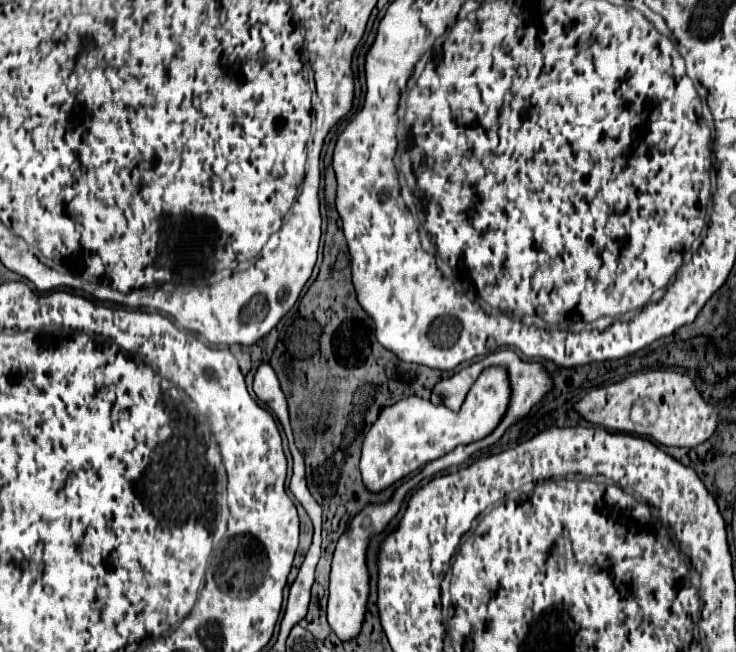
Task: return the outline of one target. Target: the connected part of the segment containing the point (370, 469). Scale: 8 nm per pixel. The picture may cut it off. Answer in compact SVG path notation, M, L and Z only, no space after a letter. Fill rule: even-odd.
M495 365L487 367L487 371L479 375L461 411L457 413L447 409L445 405L433 405L431 401L421 397L407 397L391 407L385 407L363 441L363 455L361 455L363 485L371 493L379 493L389 485L393 485L395 481L411 475L413 471L423 469L429 461L435 461L445 453L453 451L457 445L475 443L487 437L505 417L509 403L511 403L509 373L503 365Z

